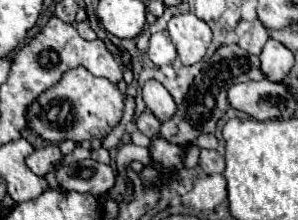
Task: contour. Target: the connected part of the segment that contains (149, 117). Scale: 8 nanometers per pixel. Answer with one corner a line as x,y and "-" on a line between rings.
144,111
138,119
136,119
136,125
138,125
138,129
146,135
146,137
156,137
158,135
158,129
160,129
160,121
152,115
152,111

